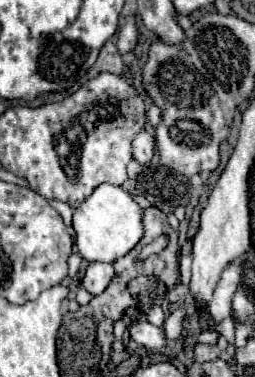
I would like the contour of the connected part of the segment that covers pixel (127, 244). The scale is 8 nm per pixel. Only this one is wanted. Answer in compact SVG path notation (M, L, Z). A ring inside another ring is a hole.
M97 186L93 194L75 208L73 214L73 228L77 232L79 254L89 262L115 262L117 258L125 256L129 250L135 248L135 244L143 236L141 216L143 210L133 200L133 196L125 192L121 186Z

